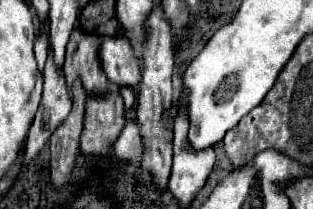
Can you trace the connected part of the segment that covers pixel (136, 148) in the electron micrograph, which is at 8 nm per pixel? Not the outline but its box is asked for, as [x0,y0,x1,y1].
[112,121,142,171]

